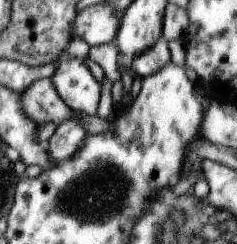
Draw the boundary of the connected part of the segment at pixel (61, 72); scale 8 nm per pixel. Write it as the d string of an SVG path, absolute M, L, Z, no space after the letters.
M74 36L68 47L56 59L57 68L52 80L66 105L69 105L77 113L96 115L100 95L102 95L100 92L102 82L96 80L90 69L85 65L84 59L88 58L88 55L89 45L86 41L81 40L81 37Z

